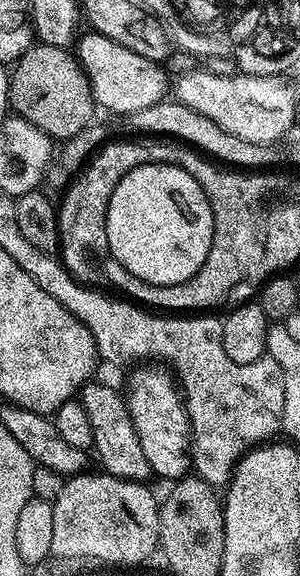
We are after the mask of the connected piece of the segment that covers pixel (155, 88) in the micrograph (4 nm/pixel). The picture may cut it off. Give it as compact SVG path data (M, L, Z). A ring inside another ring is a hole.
M90 30L84 33L77 40L77 59L91 88L91 96L100 109L124 114L140 112L168 95L169 76L167 80L160 61L141 58L141 54L133 54L133 50L113 42L113 38L105 38L105 34Z

